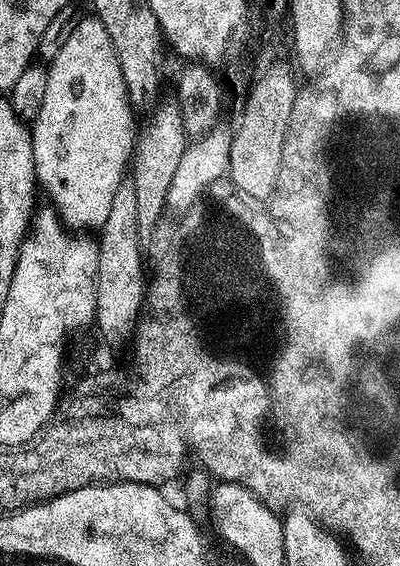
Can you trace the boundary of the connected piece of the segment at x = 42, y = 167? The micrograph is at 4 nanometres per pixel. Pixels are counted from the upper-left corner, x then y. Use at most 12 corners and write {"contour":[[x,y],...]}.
{"contour":[[80,17],[47,66],[35,176],[98,231],[137,123],[105,24]]}

